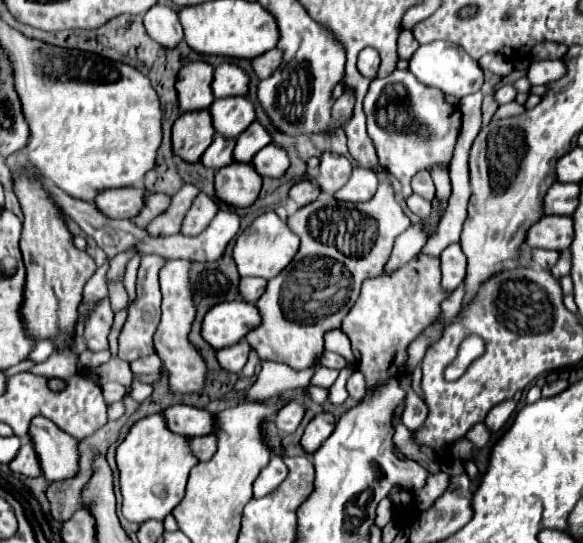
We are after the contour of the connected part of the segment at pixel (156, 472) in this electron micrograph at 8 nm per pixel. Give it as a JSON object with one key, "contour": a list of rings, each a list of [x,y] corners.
{"contour":[[[149,415],[137,421],[123,443],[117,447],[117,467],[121,473],[121,511],[125,519],[133,523],[145,523],[149,519],[163,521],[173,507],[177,507],[185,495],[185,485],[191,467],[199,461],[189,449],[189,439],[169,431],[163,415]]]}

